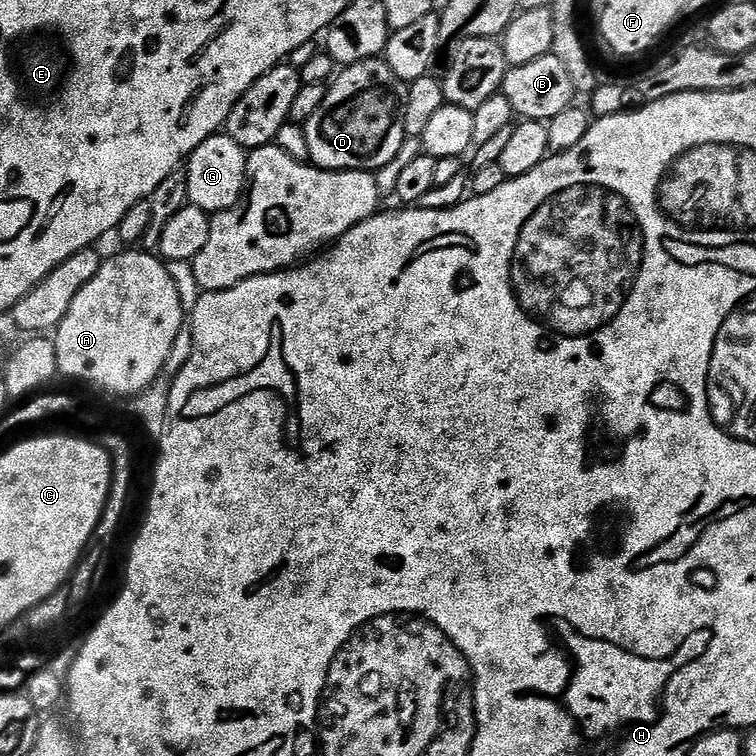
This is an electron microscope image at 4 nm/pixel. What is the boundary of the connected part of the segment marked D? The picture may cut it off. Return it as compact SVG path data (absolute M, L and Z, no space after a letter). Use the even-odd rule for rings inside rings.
M383 59L347 65L325 91L322 115L311 116L306 121L311 163L326 172L376 174L387 169L398 160L406 139L404 107L407 101L408 85L396 77Z

